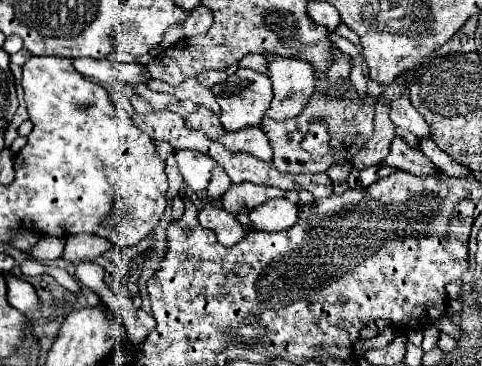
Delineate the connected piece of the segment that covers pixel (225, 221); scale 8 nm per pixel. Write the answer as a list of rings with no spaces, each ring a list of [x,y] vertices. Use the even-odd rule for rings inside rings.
[[[212,201],[198,211],[198,221],[202,227],[216,231],[218,241],[226,247],[232,247],[244,237],[244,227],[240,225],[240,221],[232,213],[216,207]]]

